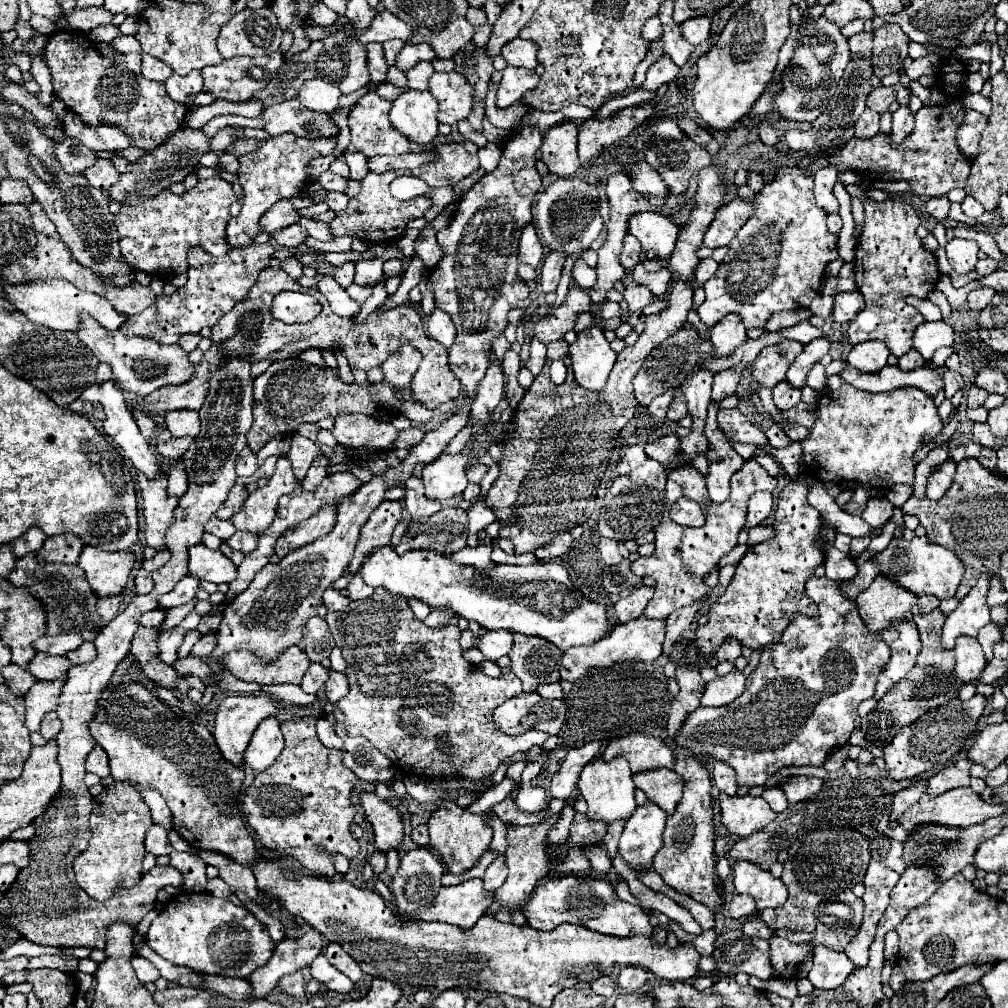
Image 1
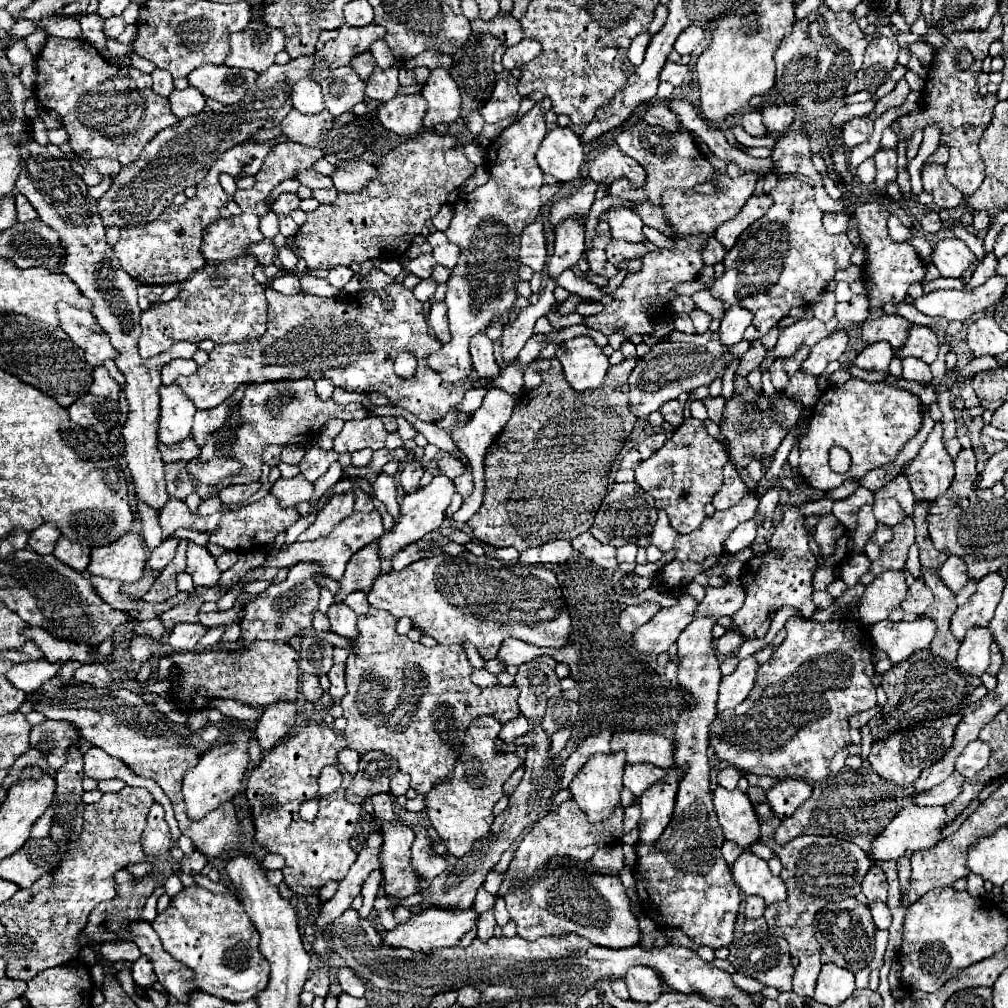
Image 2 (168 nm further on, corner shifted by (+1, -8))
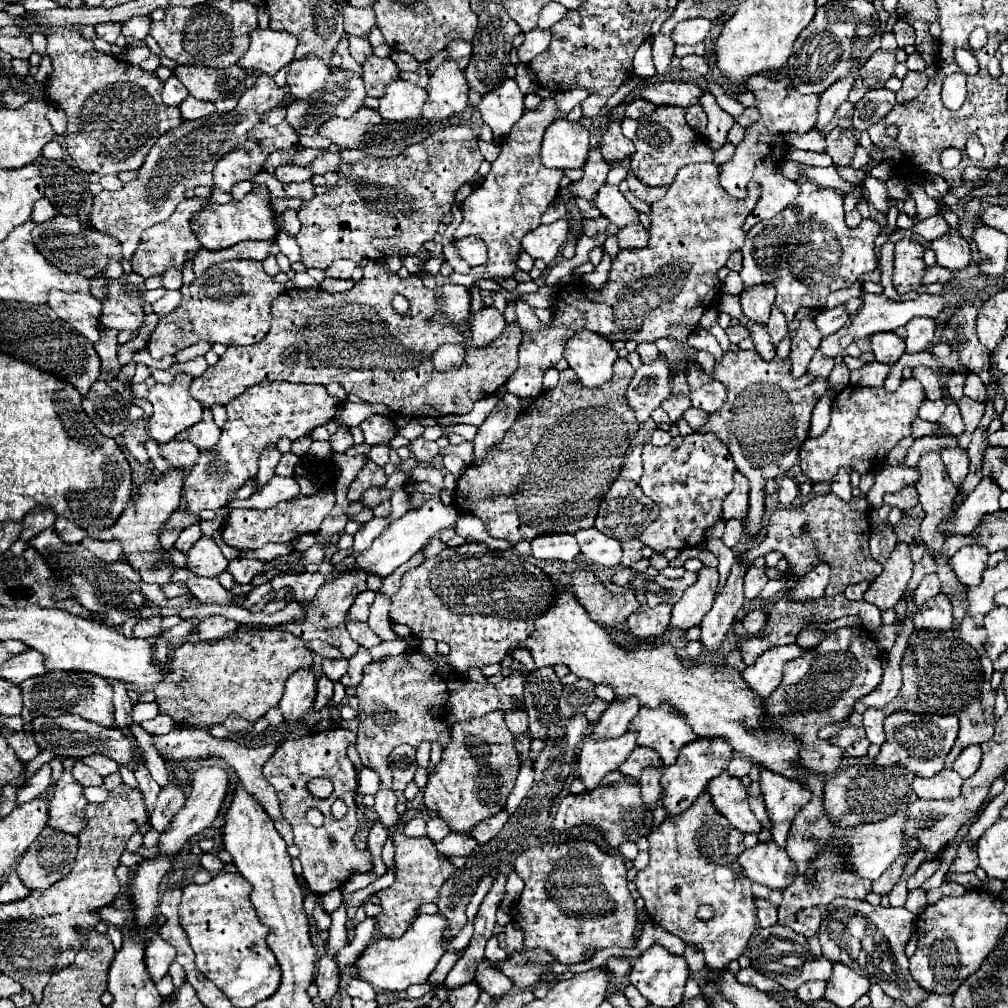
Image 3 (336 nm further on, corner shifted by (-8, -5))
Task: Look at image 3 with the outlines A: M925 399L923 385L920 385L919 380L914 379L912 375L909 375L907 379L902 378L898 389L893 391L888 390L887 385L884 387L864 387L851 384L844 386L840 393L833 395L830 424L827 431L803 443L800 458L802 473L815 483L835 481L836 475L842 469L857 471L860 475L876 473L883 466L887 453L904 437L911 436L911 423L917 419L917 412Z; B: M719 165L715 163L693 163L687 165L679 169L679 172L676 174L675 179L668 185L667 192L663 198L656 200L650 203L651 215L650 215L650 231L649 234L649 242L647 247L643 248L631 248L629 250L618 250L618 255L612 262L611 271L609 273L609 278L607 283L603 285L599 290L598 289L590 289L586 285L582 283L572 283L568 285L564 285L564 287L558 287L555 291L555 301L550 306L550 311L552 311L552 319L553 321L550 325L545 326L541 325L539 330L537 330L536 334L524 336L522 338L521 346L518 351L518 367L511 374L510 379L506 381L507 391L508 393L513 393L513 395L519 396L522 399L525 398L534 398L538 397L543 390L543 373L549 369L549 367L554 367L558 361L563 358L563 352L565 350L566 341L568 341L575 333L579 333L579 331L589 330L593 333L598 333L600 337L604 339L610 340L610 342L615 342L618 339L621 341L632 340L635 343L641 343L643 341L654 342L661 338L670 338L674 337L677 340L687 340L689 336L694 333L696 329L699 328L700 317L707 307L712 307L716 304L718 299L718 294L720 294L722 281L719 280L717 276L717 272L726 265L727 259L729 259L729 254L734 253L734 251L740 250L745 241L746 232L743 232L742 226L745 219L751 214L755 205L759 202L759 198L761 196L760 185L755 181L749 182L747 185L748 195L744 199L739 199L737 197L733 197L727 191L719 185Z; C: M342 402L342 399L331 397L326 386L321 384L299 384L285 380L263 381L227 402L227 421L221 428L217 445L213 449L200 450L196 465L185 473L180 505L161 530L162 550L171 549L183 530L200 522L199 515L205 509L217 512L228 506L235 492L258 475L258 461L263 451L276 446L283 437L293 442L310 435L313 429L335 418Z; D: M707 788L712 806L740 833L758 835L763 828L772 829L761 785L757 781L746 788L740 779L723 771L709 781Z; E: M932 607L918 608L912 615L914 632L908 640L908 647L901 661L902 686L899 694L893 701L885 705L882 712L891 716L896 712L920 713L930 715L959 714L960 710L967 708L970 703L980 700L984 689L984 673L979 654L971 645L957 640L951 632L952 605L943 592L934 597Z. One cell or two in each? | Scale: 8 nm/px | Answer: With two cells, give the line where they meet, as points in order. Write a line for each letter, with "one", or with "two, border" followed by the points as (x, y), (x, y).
A: one
B: one
C: two, border (183, 491), (186, 509), (198, 516)
D: two, border (747, 788), (746, 793), (750, 810), (764, 827)
E: two, border (950, 630), (919, 629), (914, 632)

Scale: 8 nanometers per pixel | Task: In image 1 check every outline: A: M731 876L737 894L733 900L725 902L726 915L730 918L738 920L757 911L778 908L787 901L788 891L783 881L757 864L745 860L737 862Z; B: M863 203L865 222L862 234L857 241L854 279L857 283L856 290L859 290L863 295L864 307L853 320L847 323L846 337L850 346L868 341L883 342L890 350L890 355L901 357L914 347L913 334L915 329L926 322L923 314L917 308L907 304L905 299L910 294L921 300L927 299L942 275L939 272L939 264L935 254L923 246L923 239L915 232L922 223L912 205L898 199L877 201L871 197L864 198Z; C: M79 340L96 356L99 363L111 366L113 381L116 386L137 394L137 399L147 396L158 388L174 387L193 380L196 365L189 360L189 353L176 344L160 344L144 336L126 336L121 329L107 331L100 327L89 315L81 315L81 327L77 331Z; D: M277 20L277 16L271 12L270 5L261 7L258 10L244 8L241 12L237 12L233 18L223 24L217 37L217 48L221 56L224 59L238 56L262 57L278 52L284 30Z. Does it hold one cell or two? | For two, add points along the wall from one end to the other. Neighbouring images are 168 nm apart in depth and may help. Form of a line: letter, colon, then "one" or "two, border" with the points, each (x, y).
A: two, border (737, 894), (748, 895), (758, 910)
B: one
C: one
D: one

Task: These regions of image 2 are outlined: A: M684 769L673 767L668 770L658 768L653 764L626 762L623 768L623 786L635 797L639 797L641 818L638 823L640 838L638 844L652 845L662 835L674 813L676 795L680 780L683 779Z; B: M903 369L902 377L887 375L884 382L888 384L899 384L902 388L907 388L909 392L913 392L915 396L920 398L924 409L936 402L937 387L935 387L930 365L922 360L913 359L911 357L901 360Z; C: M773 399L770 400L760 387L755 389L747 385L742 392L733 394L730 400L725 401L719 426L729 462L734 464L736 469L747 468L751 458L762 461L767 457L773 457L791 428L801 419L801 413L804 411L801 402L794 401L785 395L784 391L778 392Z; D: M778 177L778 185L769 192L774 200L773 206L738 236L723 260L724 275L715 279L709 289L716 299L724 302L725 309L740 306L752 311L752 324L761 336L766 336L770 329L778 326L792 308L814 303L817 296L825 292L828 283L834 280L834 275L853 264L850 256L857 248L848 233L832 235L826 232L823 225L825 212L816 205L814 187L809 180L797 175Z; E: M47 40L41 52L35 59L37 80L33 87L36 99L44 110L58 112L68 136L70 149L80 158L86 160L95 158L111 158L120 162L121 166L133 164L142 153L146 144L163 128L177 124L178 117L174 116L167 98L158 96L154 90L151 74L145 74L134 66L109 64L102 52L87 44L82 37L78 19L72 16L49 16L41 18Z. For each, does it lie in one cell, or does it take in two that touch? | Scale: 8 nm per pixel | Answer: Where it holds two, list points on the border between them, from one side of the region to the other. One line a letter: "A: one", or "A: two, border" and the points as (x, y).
A: two, border (666, 770), (660, 779), (638, 796)
B: two, border (901, 377), (924, 385), (931, 382)
C: one
D: one
E: two, border (47, 35), (65, 38), (82, 39)

